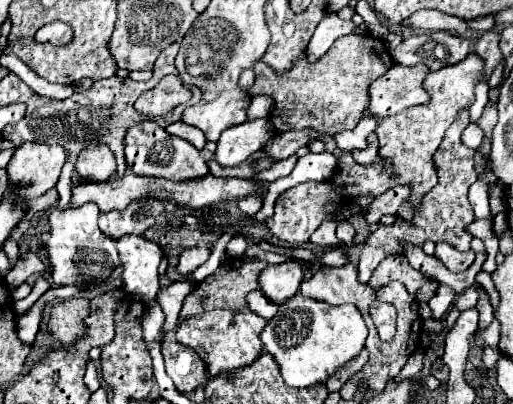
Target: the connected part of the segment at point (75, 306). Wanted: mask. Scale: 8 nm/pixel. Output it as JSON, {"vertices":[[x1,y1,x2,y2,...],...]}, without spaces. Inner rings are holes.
{"vertices":[[70,298,54,304,48,322,50,334,62,344,72,344,80,340,84,332,84,316,88,316,88,310,90,310,90,300,84,298]]}

